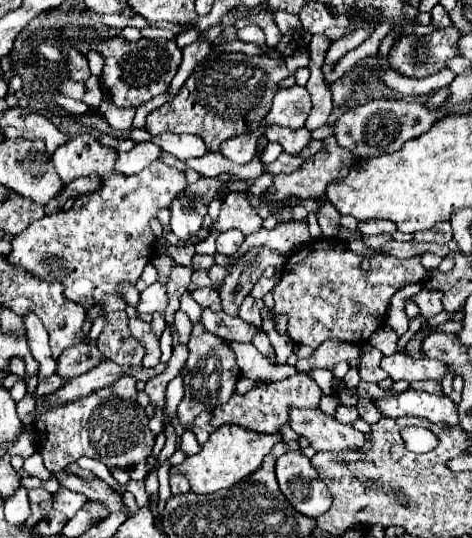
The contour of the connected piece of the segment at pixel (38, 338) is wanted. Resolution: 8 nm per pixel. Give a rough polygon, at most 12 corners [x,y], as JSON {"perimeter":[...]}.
{"perimeter":[[36,313],[24,317],[28,347],[40,363],[40,379],[50,377],[54,361],[48,333]]}

